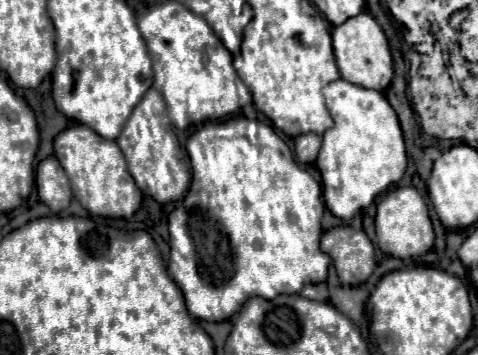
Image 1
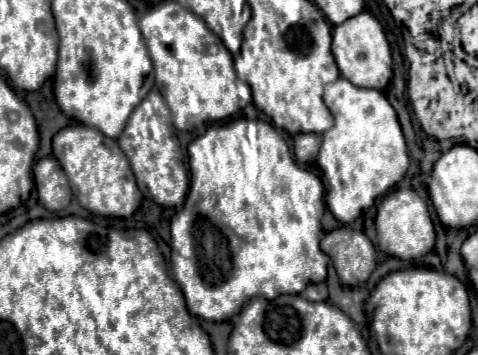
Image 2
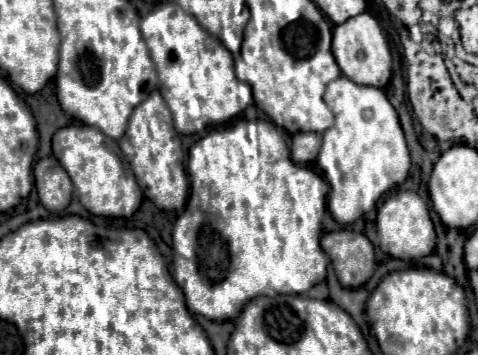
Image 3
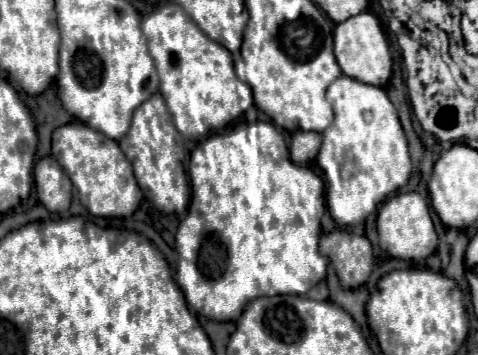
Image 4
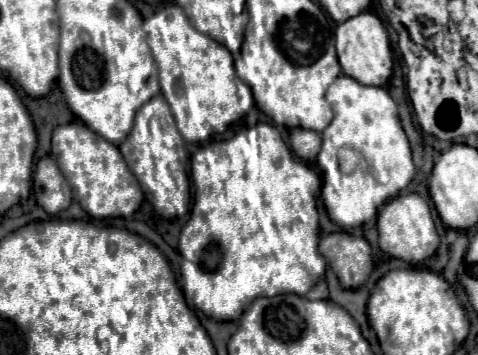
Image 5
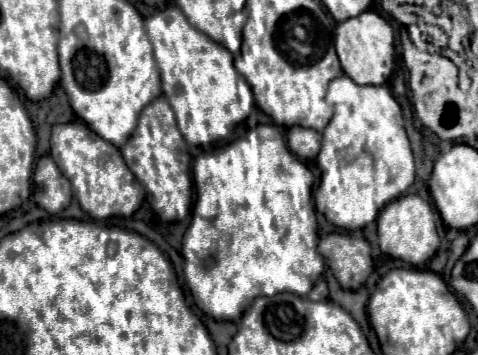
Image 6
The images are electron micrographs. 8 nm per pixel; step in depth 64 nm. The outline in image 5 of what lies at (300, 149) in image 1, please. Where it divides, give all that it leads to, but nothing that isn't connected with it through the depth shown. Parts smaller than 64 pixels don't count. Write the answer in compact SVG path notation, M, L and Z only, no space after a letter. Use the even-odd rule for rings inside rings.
M304 128L290 130L290 148L296 158L304 162L314 162L320 152L320 132Z

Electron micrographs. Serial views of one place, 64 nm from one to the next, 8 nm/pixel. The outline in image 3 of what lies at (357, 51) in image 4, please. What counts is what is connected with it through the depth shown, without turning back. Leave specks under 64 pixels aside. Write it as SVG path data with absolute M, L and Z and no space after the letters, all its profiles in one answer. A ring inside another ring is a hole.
M362 12L344 24L334 27L334 38L332 38L332 52L342 74L356 84L364 86L376 86L384 88L388 86L392 77L392 56L390 46L384 30L380 28L376 18L368 12Z

